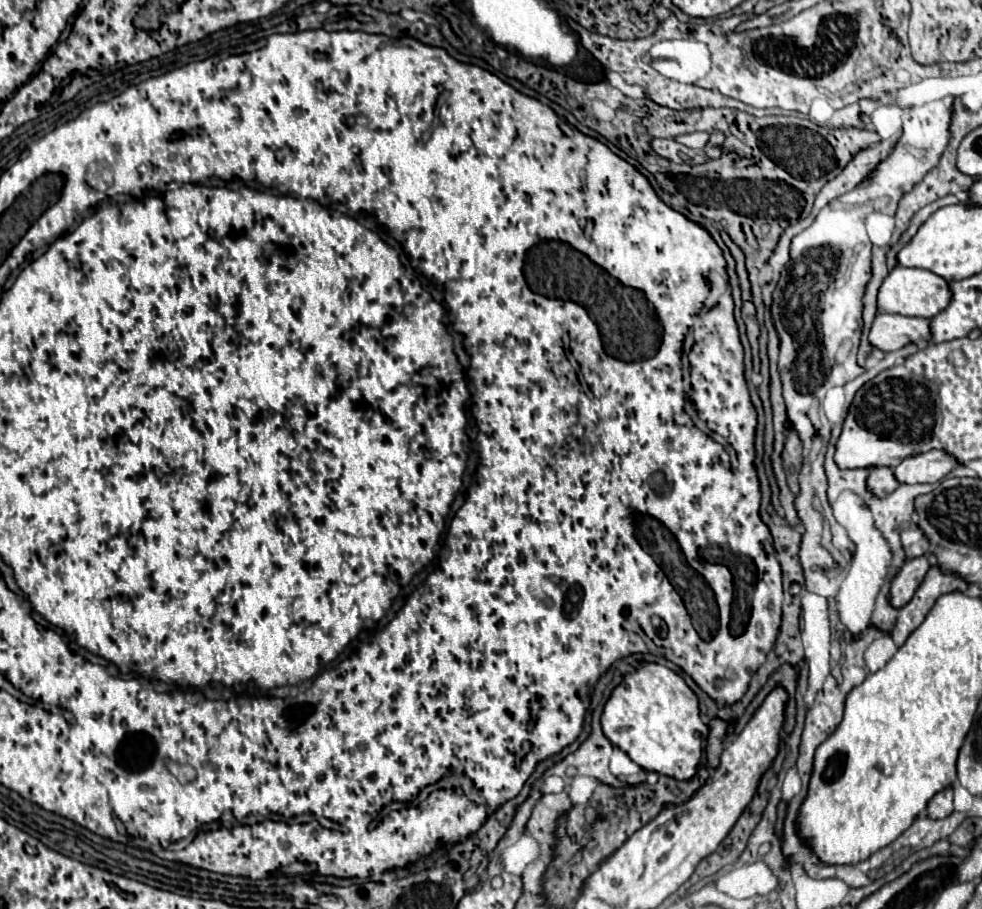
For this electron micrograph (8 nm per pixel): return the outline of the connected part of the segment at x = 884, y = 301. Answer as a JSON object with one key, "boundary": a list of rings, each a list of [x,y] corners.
{"boundary":[[[895,267],[883,279],[877,291],[877,313],[897,313],[907,317],[921,317],[931,319],[941,309],[949,305],[949,285],[941,277],[933,277],[933,273],[925,269],[911,269],[911,267]]]}

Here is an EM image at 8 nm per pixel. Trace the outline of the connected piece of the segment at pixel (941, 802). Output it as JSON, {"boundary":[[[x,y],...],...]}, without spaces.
{"boundary":[[[953,789],[939,791],[927,805],[927,815],[931,819],[945,819],[953,813]]]}

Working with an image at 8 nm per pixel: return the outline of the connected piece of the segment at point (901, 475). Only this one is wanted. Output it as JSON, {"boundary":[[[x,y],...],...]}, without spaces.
{"boundary":[[[933,449],[929,453],[901,461],[893,469],[893,475],[899,483],[909,483],[909,485],[913,485],[913,483],[939,483],[955,465],[957,465],[957,461],[953,461],[953,457]]]}

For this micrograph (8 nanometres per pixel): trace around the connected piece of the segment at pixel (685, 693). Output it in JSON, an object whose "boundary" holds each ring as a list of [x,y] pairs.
{"boundary":[[[647,661],[639,663],[633,673],[623,675],[623,681],[611,691],[611,697],[607,699],[601,713],[601,727],[605,737],[621,751],[625,751],[639,767],[675,779],[689,779],[693,777],[693,773],[697,773],[697,761],[701,761],[703,753],[701,741],[709,733],[707,725],[703,725],[699,715],[699,701],[695,693],[685,685],[685,681],[671,669]]]}

